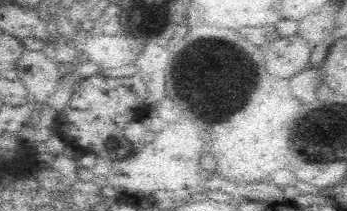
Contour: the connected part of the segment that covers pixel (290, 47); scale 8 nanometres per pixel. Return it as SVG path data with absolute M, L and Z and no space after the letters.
M298 33L279 36L266 46L266 70L279 79L290 79L307 67L311 50L309 42Z

